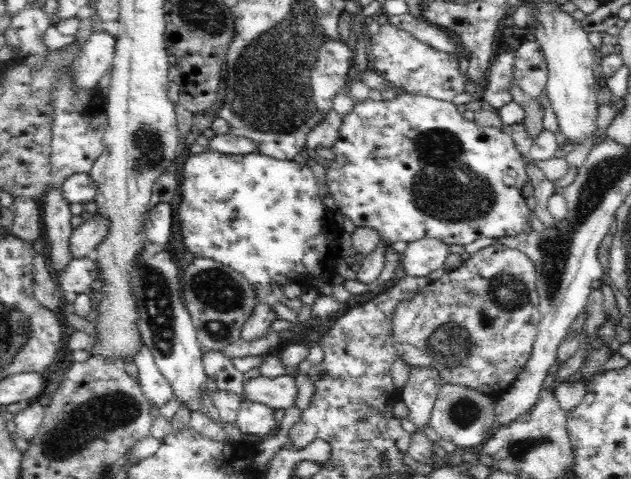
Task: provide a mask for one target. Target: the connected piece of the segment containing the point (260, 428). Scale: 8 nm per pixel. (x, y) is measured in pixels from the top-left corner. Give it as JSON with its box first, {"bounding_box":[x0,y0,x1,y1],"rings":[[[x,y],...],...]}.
{"bounding_box":[235,399,279,440],"rings":[[[245,399],[241,403],[235,425],[243,433],[244,439],[247,435],[257,435],[264,440],[277,431],[279,423],[275,421],[271,407]]]}

